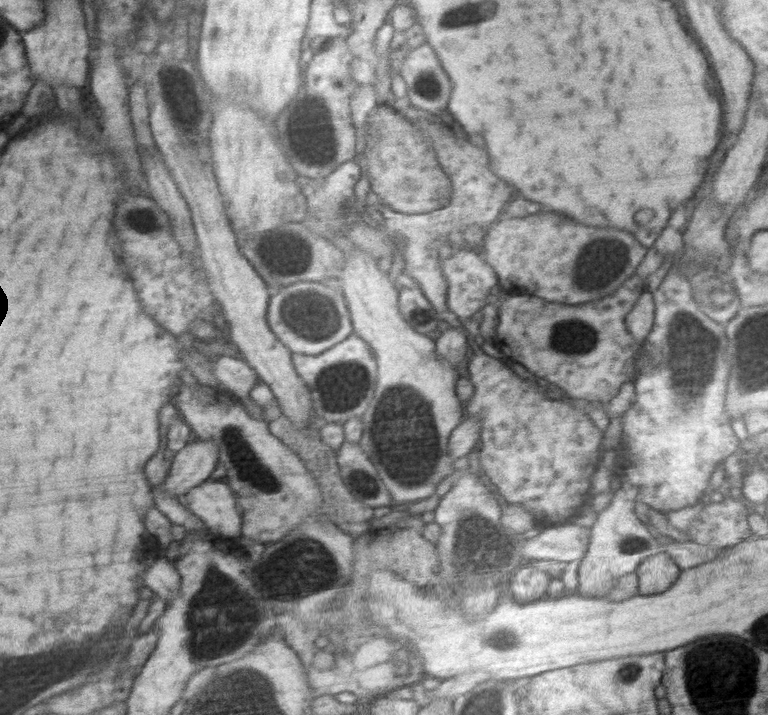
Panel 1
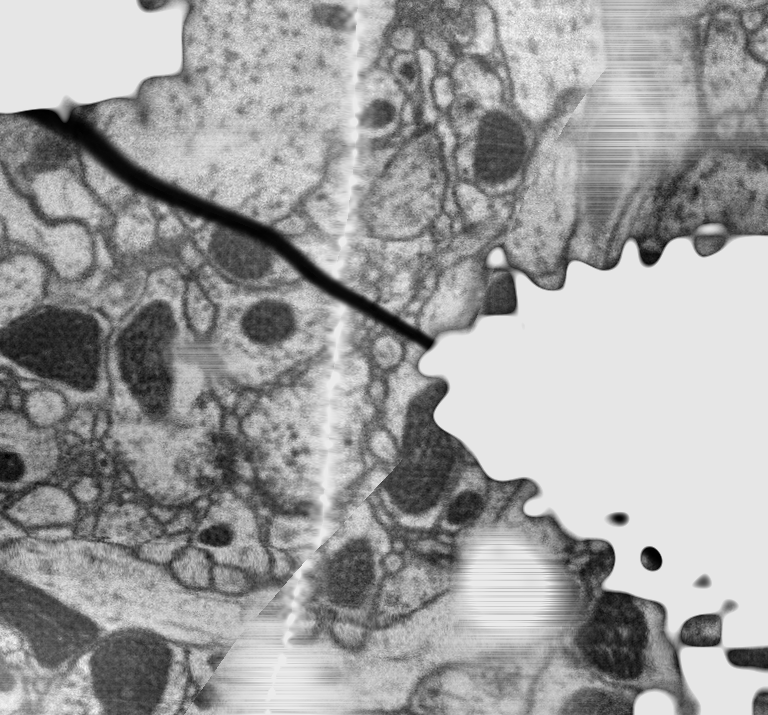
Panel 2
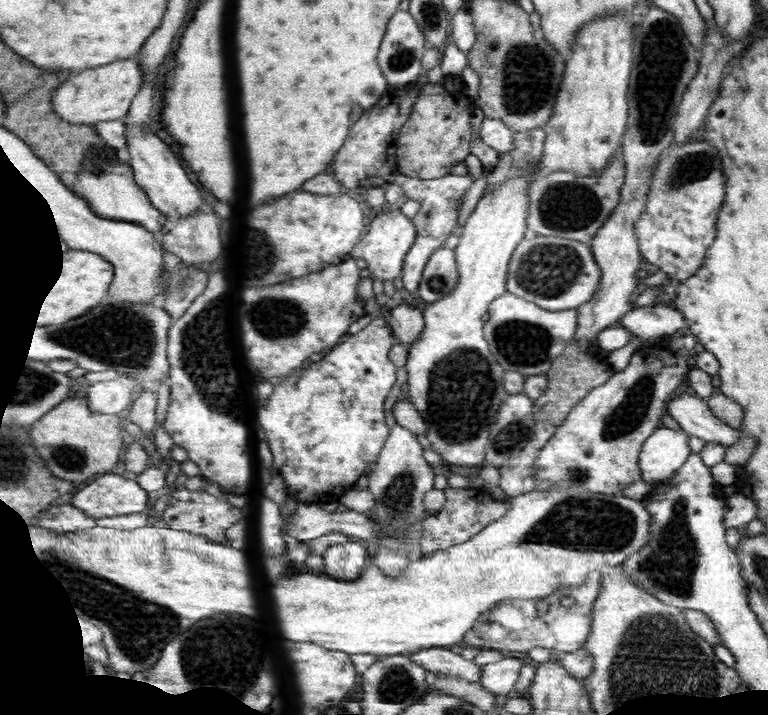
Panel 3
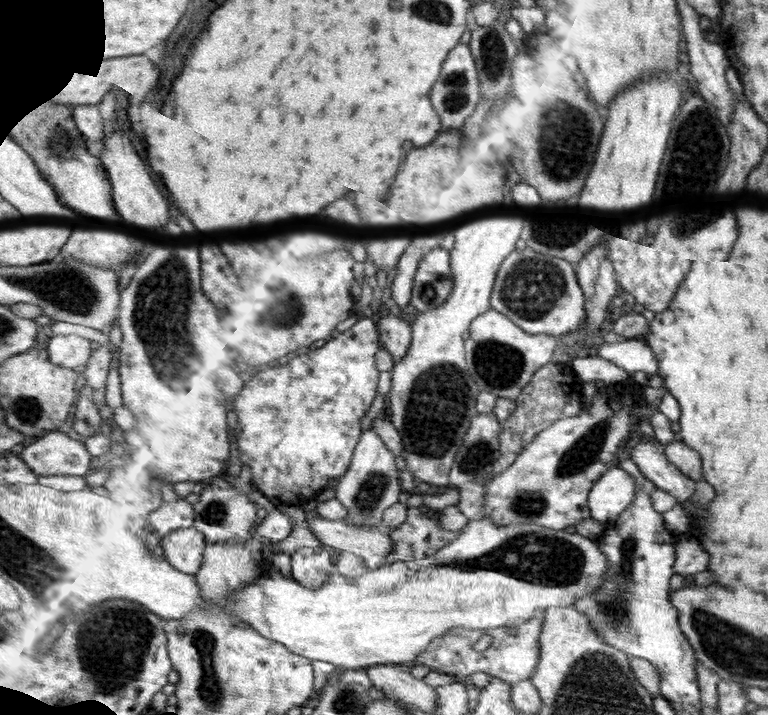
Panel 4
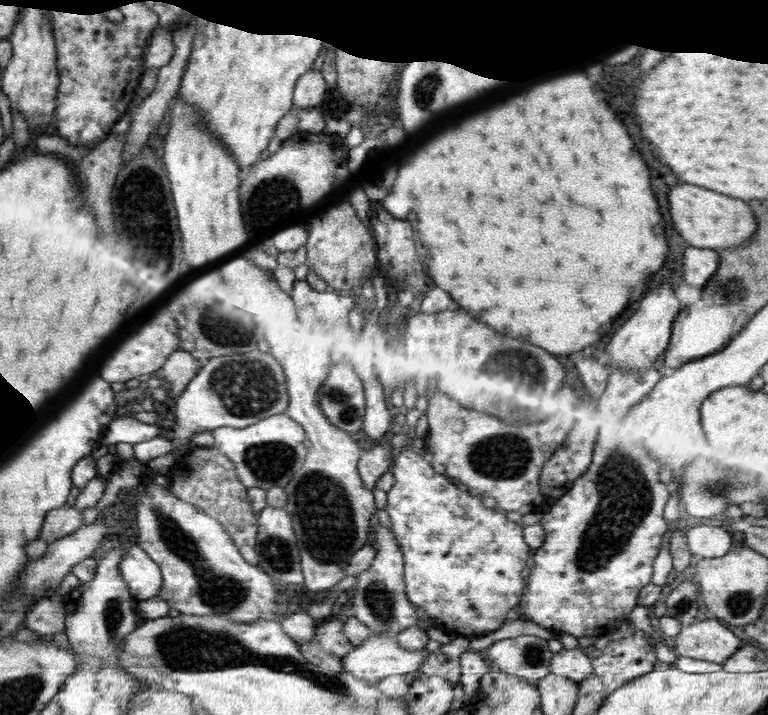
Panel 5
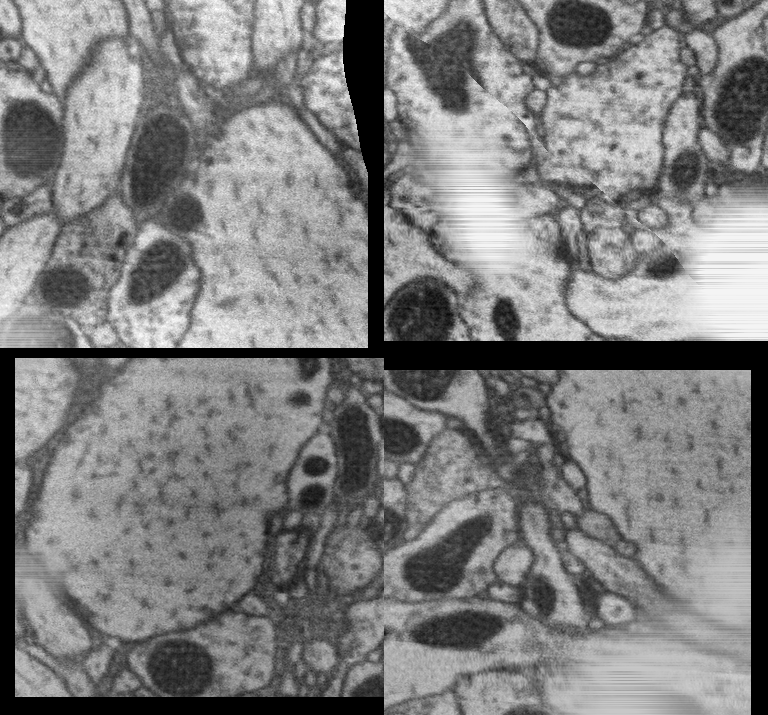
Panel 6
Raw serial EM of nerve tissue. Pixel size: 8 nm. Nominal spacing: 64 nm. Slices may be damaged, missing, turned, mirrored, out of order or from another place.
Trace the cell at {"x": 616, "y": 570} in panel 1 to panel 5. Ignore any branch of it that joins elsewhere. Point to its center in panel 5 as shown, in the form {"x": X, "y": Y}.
{"x": 529, "y": 657}

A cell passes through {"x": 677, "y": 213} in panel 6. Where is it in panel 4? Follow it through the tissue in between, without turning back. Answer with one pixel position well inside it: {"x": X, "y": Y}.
{"x": 371, "y": 544}

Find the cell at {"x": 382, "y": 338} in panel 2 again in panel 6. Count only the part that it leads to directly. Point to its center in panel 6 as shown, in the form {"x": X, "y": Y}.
{"x": 700, "y": 43}

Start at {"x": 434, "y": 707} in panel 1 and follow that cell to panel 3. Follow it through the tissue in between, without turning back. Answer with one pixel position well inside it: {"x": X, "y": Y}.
{"x": 475, "y": 695}

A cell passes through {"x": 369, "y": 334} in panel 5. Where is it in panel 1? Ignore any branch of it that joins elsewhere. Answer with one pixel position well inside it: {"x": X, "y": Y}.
{"x": 470, "y": 277}

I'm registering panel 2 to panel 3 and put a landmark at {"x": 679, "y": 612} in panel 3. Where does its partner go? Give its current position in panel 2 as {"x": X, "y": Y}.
{"x": 621, "y": 688}

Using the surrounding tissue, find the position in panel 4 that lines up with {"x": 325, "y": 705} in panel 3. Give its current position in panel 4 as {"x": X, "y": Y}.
{"x": 284, "y": 708}

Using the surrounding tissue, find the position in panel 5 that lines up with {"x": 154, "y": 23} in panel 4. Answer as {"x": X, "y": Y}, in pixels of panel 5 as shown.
{"x": 684, "y": 153}

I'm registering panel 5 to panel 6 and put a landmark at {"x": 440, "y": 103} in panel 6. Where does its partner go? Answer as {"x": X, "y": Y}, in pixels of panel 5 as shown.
{"x": 609, "y": 563}

